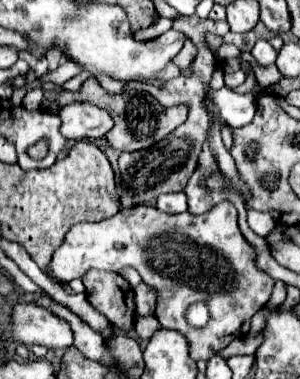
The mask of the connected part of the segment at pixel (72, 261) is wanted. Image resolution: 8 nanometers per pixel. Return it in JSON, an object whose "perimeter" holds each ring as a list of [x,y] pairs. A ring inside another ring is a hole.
{"perimeter":[[[229,200],[219,202],[215,208],[211,208],[201,216],[195,216],[191,212],[163,214],[155,206],[133,206],[133,208],[123,208],[113,218],[75,224],[67,232],[65,242],[57,248],[49,272],[55,278],[59,278],[63,284],[67,284],[75,278],[81,278],[89,268],[113,270],[113,272],[121,272],[123,268],[135,268],[143,278],[143,282],[157,288],[155,318],[161,322],[163,328],[173,328],[187,336],[191,356],[197,362],[199,360],[207,362],[211,356],[219,354],[235,338],[247,336],[253,314],[259,308],[263,308],[263,304],[269,300],[275,284],[275,280],[257,266],[257,250],[241,234],[237,226],[237,210]],[[185,222],[191,222],[191,240],[187,240],[189,236]],[[195,302],[203,302],[209,308],[209,322],[203,328],[193,328],[185,320],[187,306]]]}

